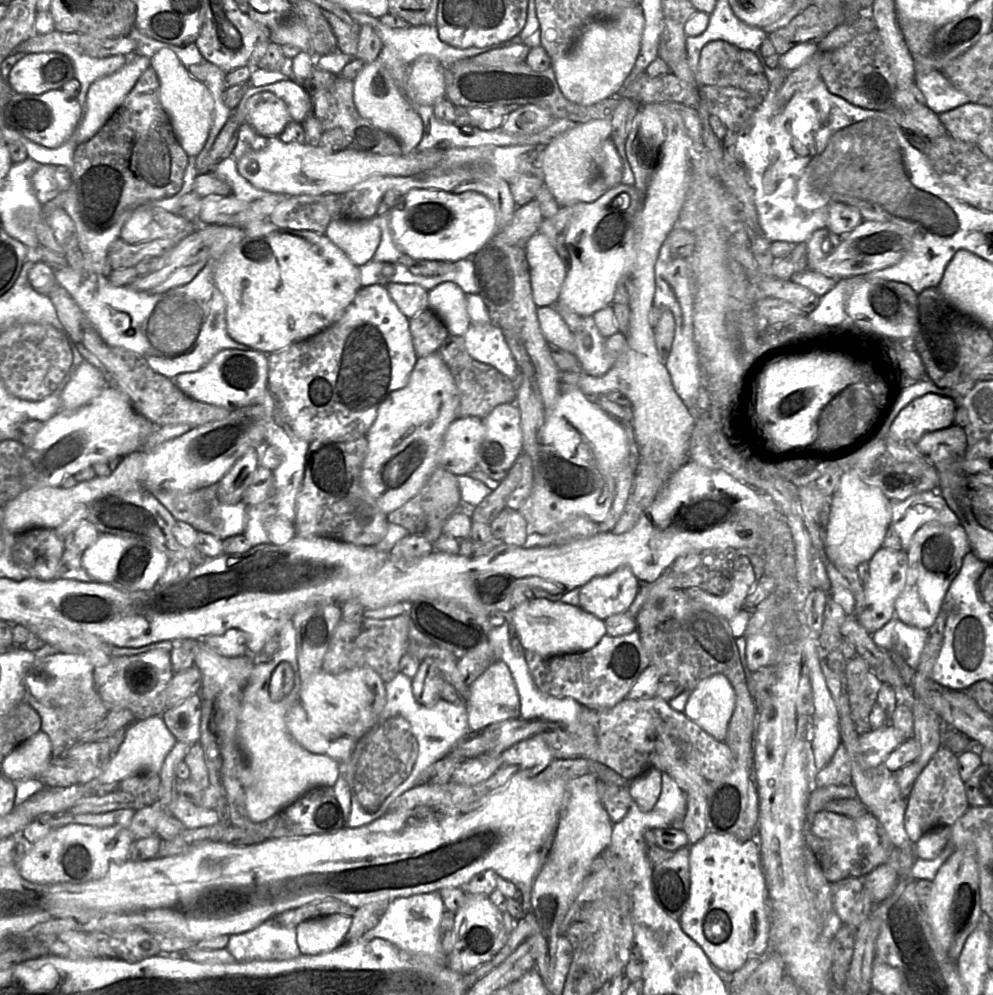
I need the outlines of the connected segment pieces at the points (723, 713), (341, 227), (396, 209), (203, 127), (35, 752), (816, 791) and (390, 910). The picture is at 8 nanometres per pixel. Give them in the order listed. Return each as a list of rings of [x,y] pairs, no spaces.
[[[714,674],[689,693],[684,713],[710,736],[723,741],[734,707],[732,685],[724,675]]]
[[[377,216],[368,220],[333,218],[325,236],[358,267],[372,261],[381,240]]]
[[[412,189],[389,209],[393,240],[403,254],[414,259],[456,262],[484,247],[496,234],[496,214],[482,194],[454,194],[441,190]]]
[[[164,48],[159,50],[151,57],[150,65],[158,75],[160,83],[160,103],[171,121],[176,137],[187,155],[196,157],[201,152],[207,141],[212,124],[214,104],[211,93],[203,82],[191,76],[187,67],[184,66],[176,54],[170,49]]]
[[[39,731],[4,757],[1,771],[12,781],[34,779],[48,767],[51,758],[51,741]]]
[[[852,784],[813,787],[809,793],[807,809],[808,818],[811,813],[829,811],[851,818],[858,818],[868,812],[860,802]]]
[[[439,892],[416,894],[390,901],[379,923],[362,938],[372,940],[380,938],[412,954],[430,956],[436,962],[446,964],[448,954],[444,952],[440,941],[440,922],[445,912],[444,902]]]

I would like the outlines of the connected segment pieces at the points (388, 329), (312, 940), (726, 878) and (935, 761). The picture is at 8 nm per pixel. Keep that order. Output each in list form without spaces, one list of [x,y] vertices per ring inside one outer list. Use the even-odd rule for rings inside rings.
[[[373,284],[361,287],[358,290],[351,304],[334,324],[313,336],[294,342],[281,350],[267,354],[267,358],[268,391],[272,393],[278,405],[285,413],[294,433],[299,438],[311,443],[314,440],[350,441],[365,436],[377,415],[381,403],[391,392],[404,387],[408,383],[418,357],[414,349],[412,335],[409,329],[409,319],[400,312],[385,286]]]
[[[334,914],[306,920],[297,930],[297,944],[302,954],[316,955],[340,947],[352,924],[352,917]]]
[[[708,831],[701,840],[689,846],[689,869],[689,899],[679,918],[679,924],[700,946],[710,963],[714,967],[733,973],[751,956],[766,955],[770,949],[770,908],[757,840],[739,840],[731,834]]]
[[[940,747],[924,767],[907,796],[904,827],[913,843],[937,827],[951,826],[970,806],[964,782],[959,775],[957,756],[948,748]]]

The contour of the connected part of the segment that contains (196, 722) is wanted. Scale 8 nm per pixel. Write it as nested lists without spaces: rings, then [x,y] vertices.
[[[196,693],[181,704],[166,708],[162,719],[176,741],[191,746],[199,740],[201,711],[201,696]]]

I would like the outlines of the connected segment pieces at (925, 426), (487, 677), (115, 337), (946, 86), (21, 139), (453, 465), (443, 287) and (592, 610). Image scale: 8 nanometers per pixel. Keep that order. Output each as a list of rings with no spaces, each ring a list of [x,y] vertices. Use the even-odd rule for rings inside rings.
[[[928,393],[909,402],[892,421],[886,437],[914,444],[922,435],[953,424],[957,403],[950,397]]]
[[[502,659],[493,662],[471,685],[469,694],[463,699],[467,711],[470,731],[479,731],[491,724],[520,718],[520,703],[512,674]]]
[[[69,187],[65,192],[64,209],[74,223],[83,263],[80,268],[67,266],[56,270],[55,278],[109,346],[120,347],[142,357],[153,371],[169,379],[180,373],[200,370],[220,350],[251,349],[228,335],[225,299],[214,282],[216,263],[230,247],[245,237],[245,229],[200,223],[198,228],[208,225],[211,229],[212,244],[209,246],[210,259],[207,264],[189,283],[155,294],[111,284],[102,274],[107,264],[108,243],[100,239],[114,225],[100,233],[88,229]]]
[[[915,71],[915,83],[924,95],[925,104],[936,114],[972,102],[956,89],[941,71]]]
[[[80,93],[77,96],[77,100],[82,108],[81,117],[71,137],[60,147],[48,148],[29,140],[19,133],[14,133],[12,131],[8,132],[6,128],[3,128],[1,131],[3,132],[6,143],[22,143],[26,148],[28,157],[32,158],[38,163],[42,165],[63,165],[68,167],[71,171],[74,164],[74,152],[78,146],[77,137],[79,133],[79,127],[82,124],[87,111],[86,100],[82,99],[82,95],[80,95]]]
[[[457,417],[448,426],[442,443],[439,467],[458,476],[467,475],[477,467],[478,447],[485,435],[483,418]]]
[[[444,282],[428,291],[428,308],[446,326],[449,335],[464,336],[470,326],[466,294],[453,282]]]
[[[620,566],[613,573],[595,577],[580,587],[579,607],[601,620],[626,612],[637,593],[638,579],[628,566]]]

